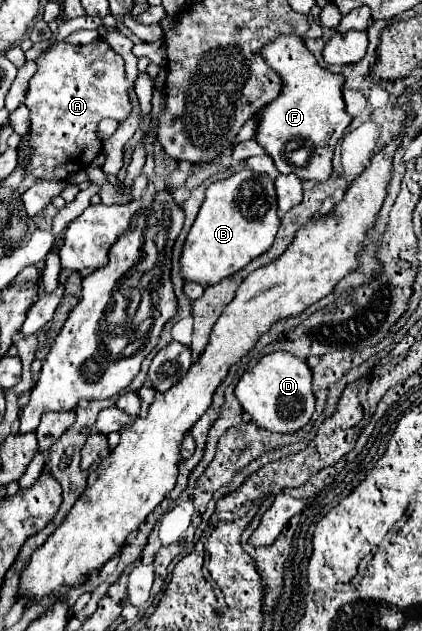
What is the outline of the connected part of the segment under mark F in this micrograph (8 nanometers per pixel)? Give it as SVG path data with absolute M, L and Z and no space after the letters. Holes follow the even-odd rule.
M279 34L279 38L263 46L261 54L263 60L283 78L283 90L273 102L259 110L255 140L275 160L279 172L293 172L299 180L325 182L331 176L333 148L351 124L341 92L343 76L321 68L301 36ZM293 154L299 154L299 158L295 160Z

